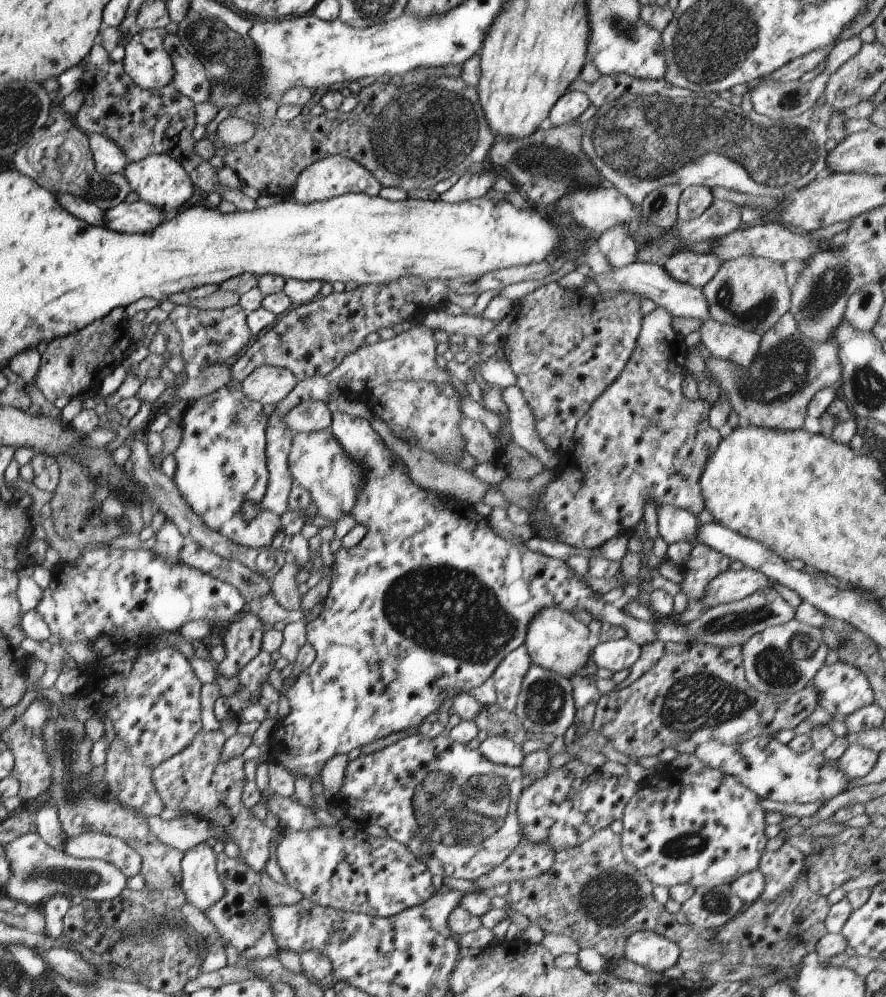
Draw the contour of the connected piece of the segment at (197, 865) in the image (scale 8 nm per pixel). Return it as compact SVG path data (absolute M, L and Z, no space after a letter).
M204 842L183 853L180 862L184 902L205 912L223 896L224 888L216 871L216 854Z

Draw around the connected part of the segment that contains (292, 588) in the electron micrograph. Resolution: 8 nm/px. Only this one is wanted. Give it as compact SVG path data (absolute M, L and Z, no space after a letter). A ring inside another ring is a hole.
M285 563L274 575L270 582L270 592L277 600L281 608L285 610L297 610L302 608L300 604L300 594L297 591L295 576L298 568L291 563Z

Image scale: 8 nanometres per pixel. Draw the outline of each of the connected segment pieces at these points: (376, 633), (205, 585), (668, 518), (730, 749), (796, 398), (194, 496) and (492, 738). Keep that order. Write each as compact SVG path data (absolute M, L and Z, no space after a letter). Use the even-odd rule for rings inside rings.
M334 411L331 414L329 429L332 435L339 443L339 446L343 448L343 452L355 464L359 464L363 468L363 484L361 484L361 490L357 492L355 504L353 504L349 514L355 520L355 524L361 524L366 527L366 533L353 547L348 549L341 547L333 553L333 559L330 561L332 564L330 566L330 584L328 592L322 601L323 608L313 620L306 623L306 642L314 650L313 662L304 668L300 668L293 684L289 684L289 686L282 684L280 689L281 696L287 698L290 710L287 716L278 720L277 725L271 731L269 741L265 745L266 759L271 765L279 764L283 766L291 774L291 777L301 776L301 778L307 778L310 782L315 782L315 780L320 780L319 772L321 772L323 764L333 758L333 756L348 754L349 750L365 746L365 744L369 744L369 742L373 742L377 738L383 738L391 734L391 732L401 732L401 730L419 726L423 722L423 718L437 711L443 701L455 696L459 691L464 692L465 689L480 686L491 678L491 674L499 666L499 662L507 656L507 653L523 644L525 632L527 632L527 624L542 608L555 607L570 613L577 610L585 610L591 615L593 620L621 628L626 633L626 638L636 643L639 647L656 640L653 623L645 623L633 619L624 611L617 610L611 604L604 602L597 592L593 592L589 588L585 578L571 570L565 561L545 556L540 552L532 552L527 549L523 542L507 542L507 540L503 540L501 536L491 530L488 519L481 516L471 504L419 488L409 478L403 462L385 446L385 442L381 440L377 432L371 428L369 422L365 419L340 411ZM421 628L427 628L425 636L429 636L429 646L423 644L425 636L421 634L423 632Z
M105 546L95 550L79 551L73 562L61 564L61 568L57 570L56 582L51 581L49 586L41 591L41 600L37 602L34 611L47 624L51 636L61 642L89 642L103 635L109 638L115 632L115 628L119 628L119 638L126 641L126 644L133 644L139 636L147 636L153 640L150 634L178 631L190 620L206 620L210 626L228 624L227 620L236 616L243 604L245 600L239 594L239 590L216 576L195 570L185 563L179 566L167 564L149 549L120 550Z
M659 506L656 513L658 536L667 545L679 541L695 544L695 532L700 524L694 514L675 506Z
M756 737L746 742L725 745L709 739L693 750L695 758L704 766L718 769L732 775L751 790L759 799L769 799L779 803L809 803L834 798L846 790L851 779L836 766L829 766L822 754L813 748L803 753L792 752L785 744L774 737Z
M782 314L777 322L762 334L754 363L743 370L729 360L707 358L705 369L727 396L732 412L749 426L782 430L799 430L804 425L806 408L815 392L833 386L840 378L841 364L837 360L837 344L813 342L797 330L793 316Z
M233 381L187 402L179 419L181 438L172 452L176 464L172 479L191 512L226 540L260 550L270 546L275 532L280 530L280 517L261 510L253 519L243 520L239 510L243 502L259 502L266 491L265 426L268 416L261 411L261 406L244 397L240 382Z
M489 735L478 746L479 754L498 765L510 767L520 767L523 760L523 752L519 743L515 744L512 739L507 739L504 735Z

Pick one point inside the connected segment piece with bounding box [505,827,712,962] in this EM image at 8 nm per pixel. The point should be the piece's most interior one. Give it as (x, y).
(591, 894)

